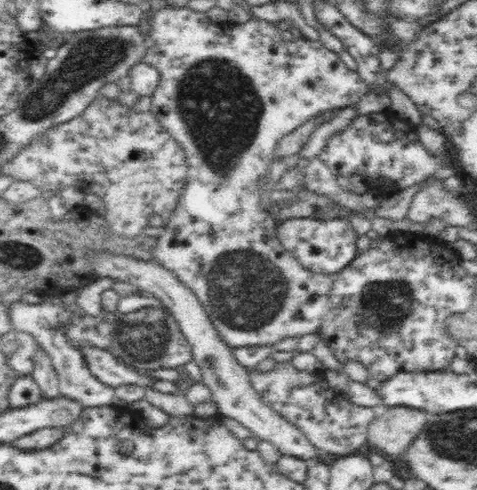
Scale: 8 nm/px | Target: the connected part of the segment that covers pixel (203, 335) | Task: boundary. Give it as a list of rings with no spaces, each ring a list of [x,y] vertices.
[[[106,256],[96,264],[94,270],[100,279],[114,278],[116,281],[130,283],[145,294],[159,298],[163,302],[188,341],[193,361],[200,367],[202,382],[211,390],[212,400],[217,404],[218,415],[237,420],[242,426],[251,430],[256,439],[267,440],[274,444],[281,454],[295,456],[307,462],[329,461],[330,458],[322,460],[318,456],[318,450],[307,436],[304,436],[301,429],[262,400],[250,382],[249,371],[235,359],[233,348],[218,335],[215,329],[216,321],[207,314],[196,292],[180,281],[174,272],[160,264],[142,262],[130,256]]]

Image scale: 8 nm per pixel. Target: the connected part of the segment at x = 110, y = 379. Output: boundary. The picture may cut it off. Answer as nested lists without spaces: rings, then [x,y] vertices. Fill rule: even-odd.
[[[84,345],[79,348],[82,352],[88,370],[97,377],[97,379],[110,388],[116,388],[120,385],[138,385],[141,387],[150,386],[156,379],[148,376],[148,374],[140,373],[144,370],[138,370],[130,365],[125,365],[120,358],[115,356],[110,350],[96,348]]]

